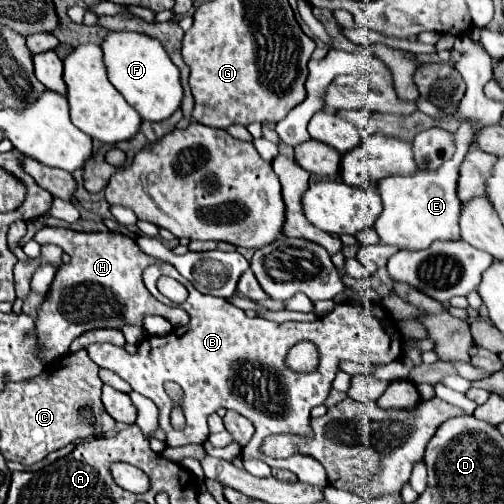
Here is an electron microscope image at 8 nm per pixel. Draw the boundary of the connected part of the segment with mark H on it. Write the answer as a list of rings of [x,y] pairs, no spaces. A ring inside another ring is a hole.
[[[41,228],[33,239],[40,245],[55,244],[71,256],[69,264],[63,264],[35,318],[35,336],[39,342],[39,360],[51,364],[69,352],[69,344],[83,332],[95,328],[121,328],[125,322],[141,326],[143,316],[157,314],[169,320],[173,326],[183,326],[189,316],[181,308],[161,304],[143,284],[143,270],[155,262],[145,254],[135,240],[115,232],[73,232],[67,228]]]

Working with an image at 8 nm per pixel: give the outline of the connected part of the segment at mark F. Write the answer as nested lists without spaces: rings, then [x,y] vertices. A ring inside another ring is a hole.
[[[129,30],[109,32],[103,38],[101,50],[109,82],[143,116],[143,120],[165,120],[181,106],[183,88],[179,82],[179,68],[171,62],[157,38]]]

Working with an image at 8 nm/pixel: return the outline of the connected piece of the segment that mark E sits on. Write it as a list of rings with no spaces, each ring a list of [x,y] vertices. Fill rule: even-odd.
[[[463,120],[455,132],[457,152],[455,158],[445,162],[439,170],[417,170],[413,176],[385,176],[377,182],[379,196],[383,200],[383,210],[375,220],[375,230],[383,244],[393,244],[409,250],[429,248],[433,240],[457,240],[459,238],[459,214],[461,200],[457,198],[457,178],[461,158],[469,152],[475,142],[477,126],[471,120]]]

